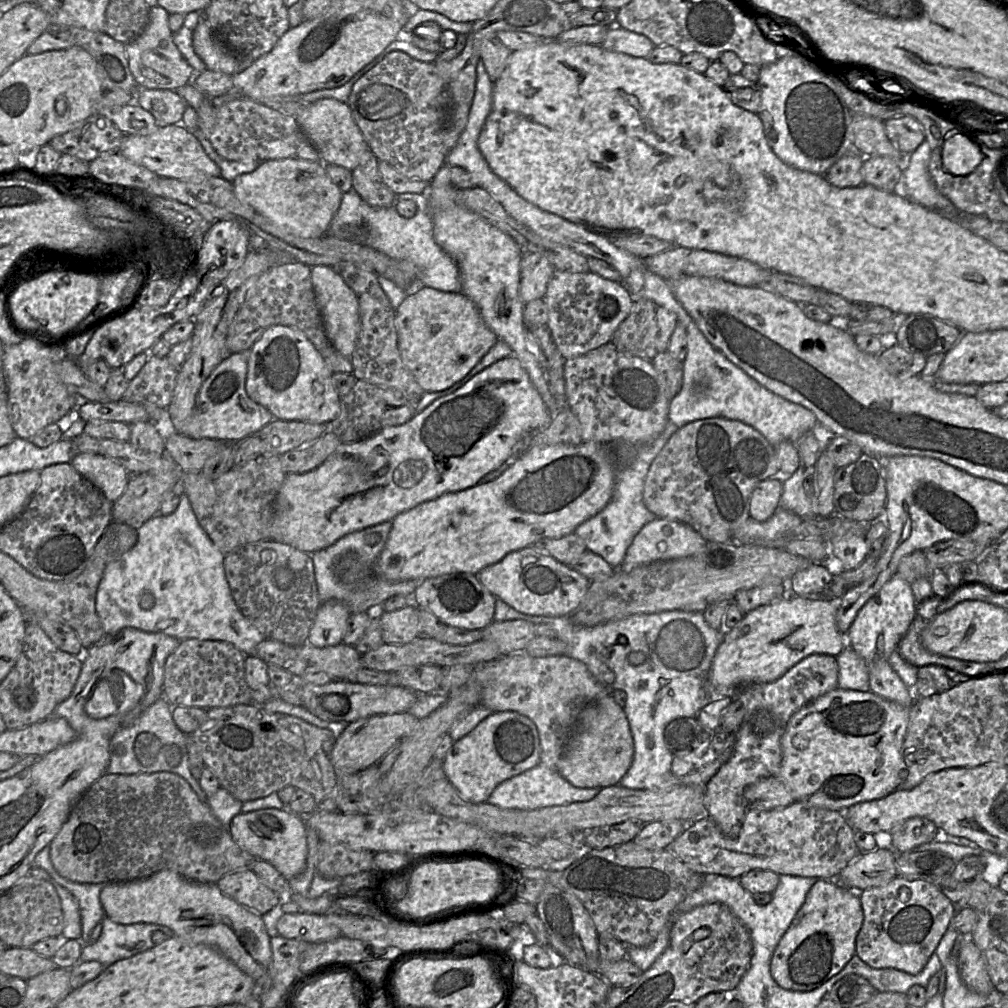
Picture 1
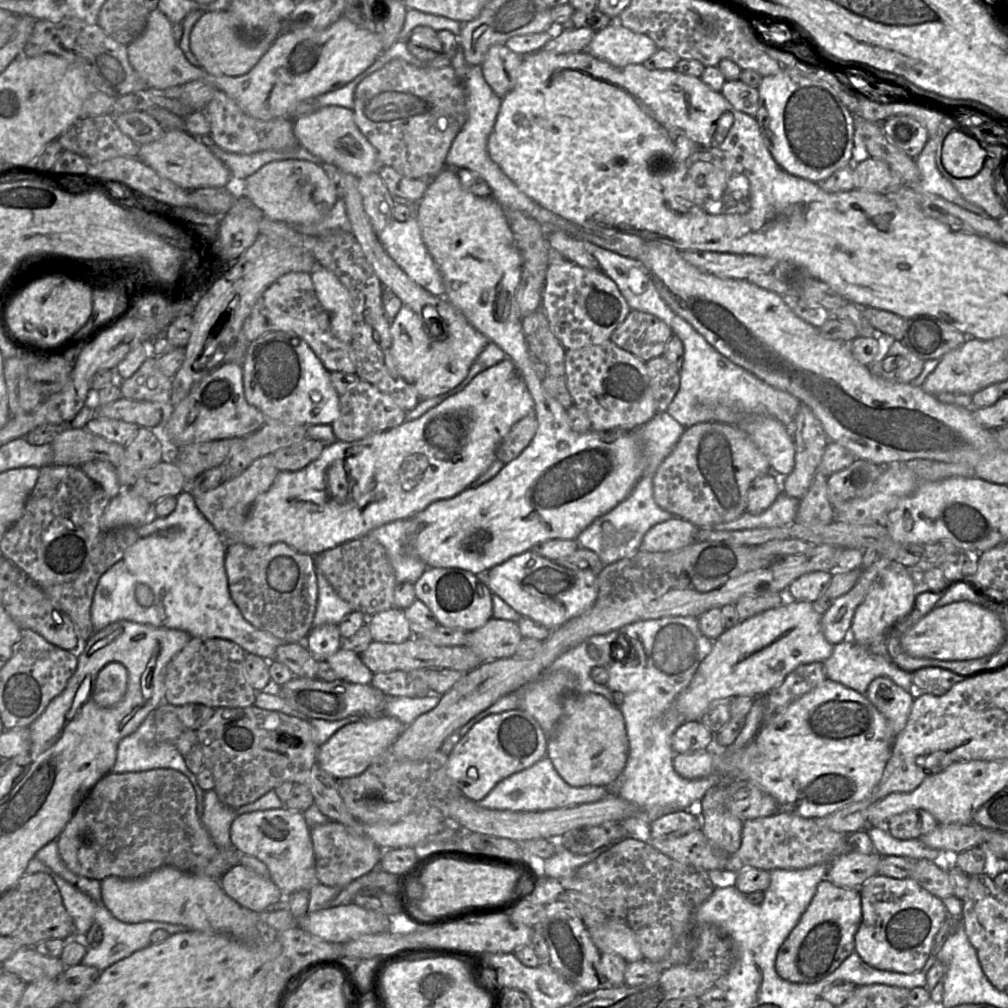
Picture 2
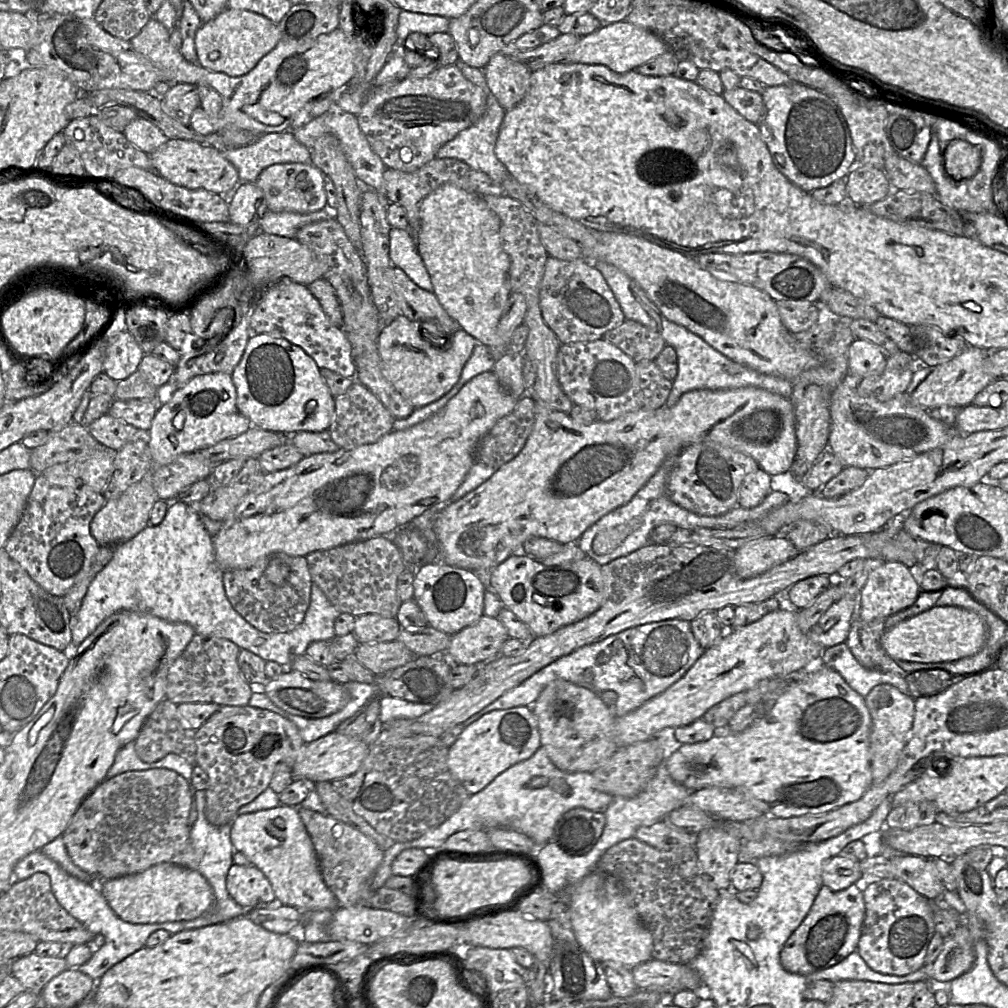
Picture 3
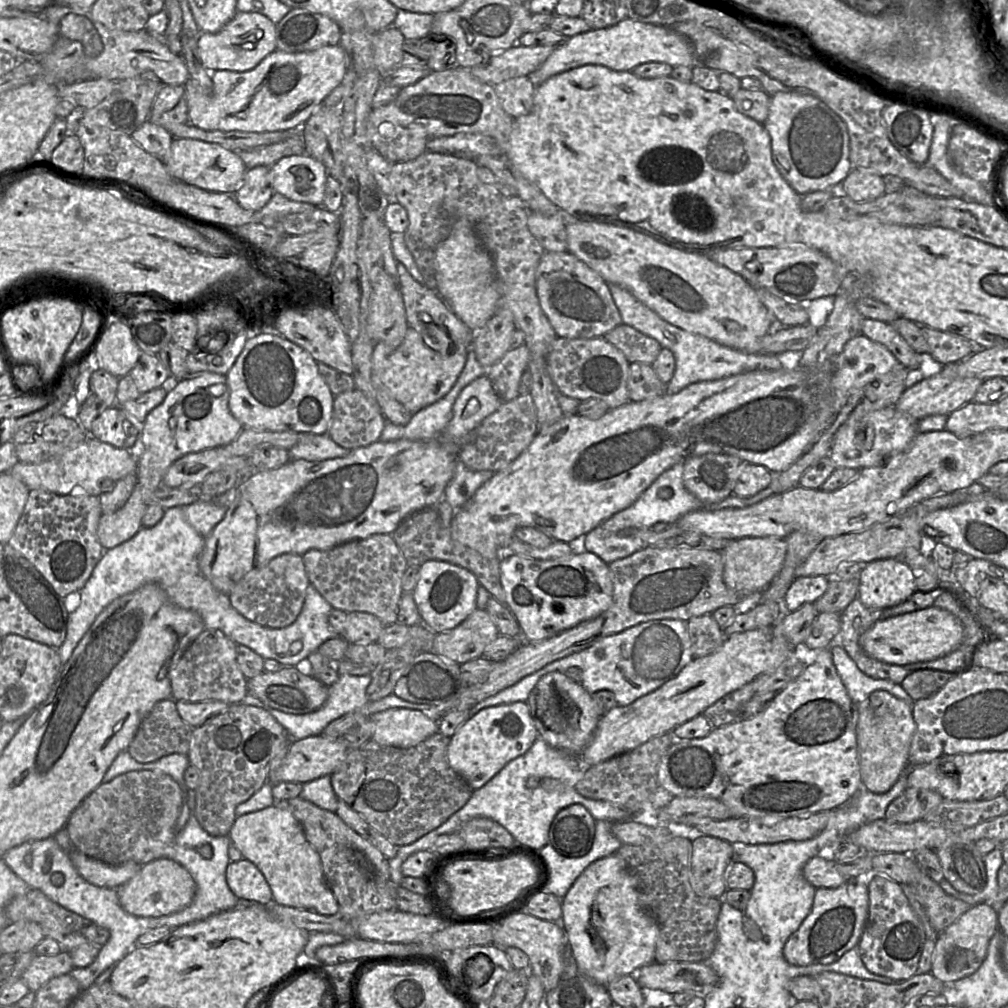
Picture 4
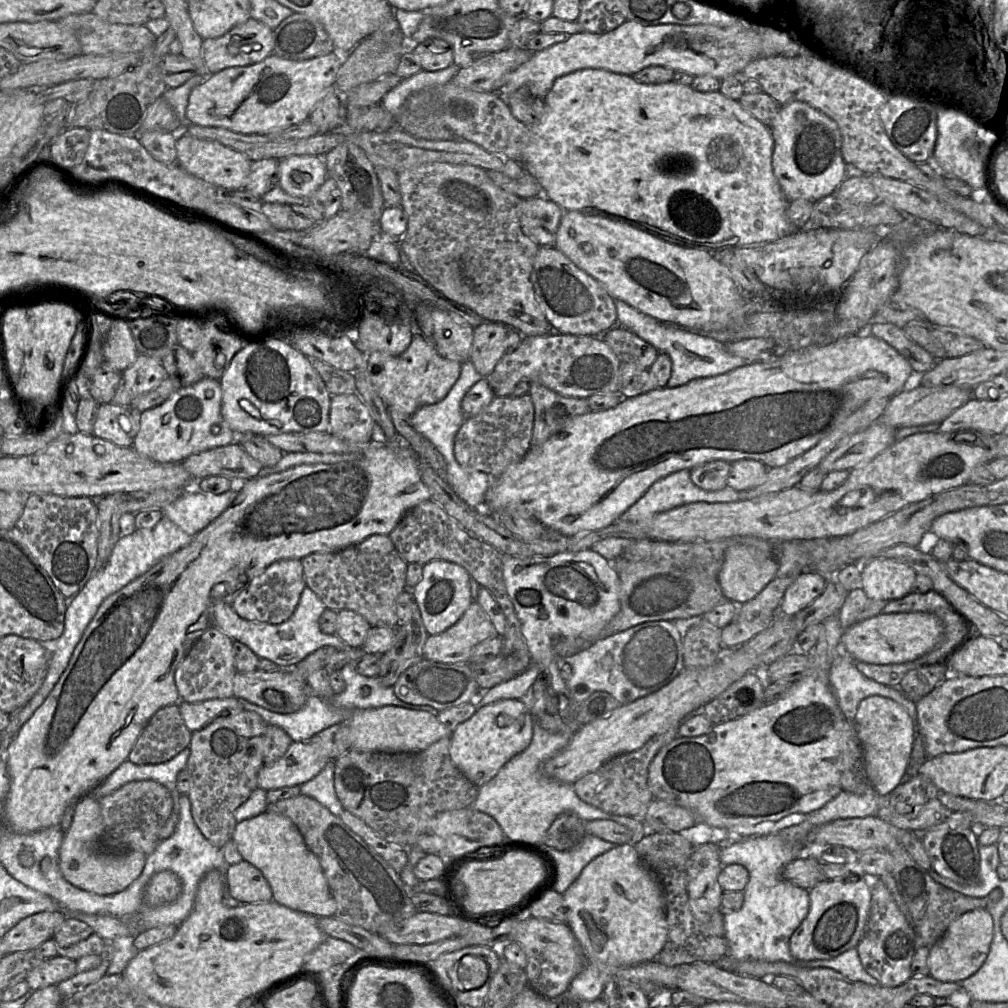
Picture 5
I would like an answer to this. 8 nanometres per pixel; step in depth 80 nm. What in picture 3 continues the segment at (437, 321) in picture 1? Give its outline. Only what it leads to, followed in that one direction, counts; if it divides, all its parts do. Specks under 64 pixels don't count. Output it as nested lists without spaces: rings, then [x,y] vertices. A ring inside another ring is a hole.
[[[400,314],[382,328],[377,340],[383,375],[415,408],[430,404],[450,391],[458,382],[464,365],[478,344],[462,328],[458,328],[450,336],[436,326],[430,326],[430,330],[426,332],[428,340],[422,336],[420,323]],[[429,340],[446,344],[439,346]]]

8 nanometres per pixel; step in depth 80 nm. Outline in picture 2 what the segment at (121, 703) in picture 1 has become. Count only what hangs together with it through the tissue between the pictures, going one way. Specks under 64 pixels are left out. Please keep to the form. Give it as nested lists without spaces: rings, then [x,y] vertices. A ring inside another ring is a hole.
[[[118,662],[106,665],[98,674],[93,699],[100,707],[112,707],[118,704],[127,690],[128,672]]]

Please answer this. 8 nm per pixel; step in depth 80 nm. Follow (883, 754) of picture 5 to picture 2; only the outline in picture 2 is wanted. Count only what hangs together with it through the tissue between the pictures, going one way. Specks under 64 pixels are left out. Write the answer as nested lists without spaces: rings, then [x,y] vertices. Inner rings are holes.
[[[887,677],[875,678],[866,692],[868,700],[883,715],[888,728],[888,740],[894,744],[905,728],[914,701],[912,694]]]

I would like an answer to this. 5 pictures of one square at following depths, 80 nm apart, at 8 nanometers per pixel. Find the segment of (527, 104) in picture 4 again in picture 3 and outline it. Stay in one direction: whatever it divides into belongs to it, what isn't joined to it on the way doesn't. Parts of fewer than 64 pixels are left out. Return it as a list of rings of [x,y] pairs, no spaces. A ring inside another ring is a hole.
[[[509,52],[494,54],[483,68],[486,82],[505,111],[516,107],[530,88],[532,71]]]

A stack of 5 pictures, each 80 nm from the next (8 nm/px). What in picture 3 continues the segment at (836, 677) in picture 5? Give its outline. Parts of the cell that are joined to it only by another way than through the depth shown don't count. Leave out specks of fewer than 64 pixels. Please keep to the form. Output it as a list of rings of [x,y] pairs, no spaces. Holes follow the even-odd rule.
[[[845,642],[826,648],[820,662],[839,673],[846,683],[864,698],[879,684],[891,684],[903,694],[910,696],[904,677],[892,672],[883,673],[864,668]]]

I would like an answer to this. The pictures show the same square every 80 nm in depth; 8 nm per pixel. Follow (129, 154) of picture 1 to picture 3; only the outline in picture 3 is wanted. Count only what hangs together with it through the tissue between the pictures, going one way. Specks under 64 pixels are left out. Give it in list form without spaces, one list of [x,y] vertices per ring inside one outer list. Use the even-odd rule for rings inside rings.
[[[169,139],[152,154],[153,170],[173,184],[188,189],[226,193],[239,181],[237,169],[217,149],[184,139]]]

